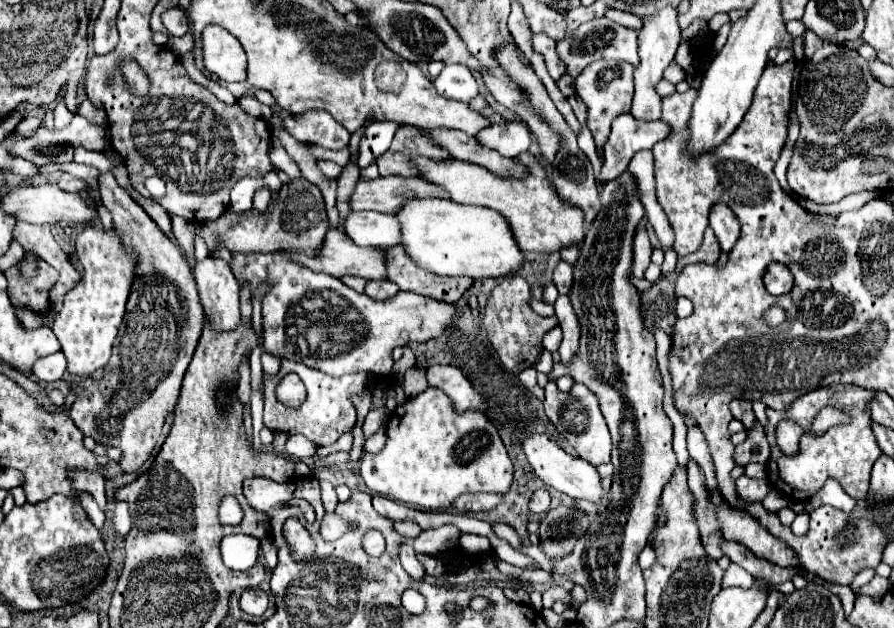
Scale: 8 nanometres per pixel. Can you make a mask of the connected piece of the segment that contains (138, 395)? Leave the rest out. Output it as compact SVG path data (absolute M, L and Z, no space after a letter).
M112 173L98 175L98 189L100 189L102 205L112 213L114 227L120 233L124 247L132 249L138 255L138 265L136 265L136 279L132 281L130 297L128 297L124 321L118 329L116 345L112 349L110 363L104 369L104 377L102 377L102 381L76 381L76 383L72 383L72 391L76 391L80 397L70 407L70 417L72 417L72 421L76 421L76 427L86 437L92 437L96 443L122 449L124 457L120 461L120 467L126 473L132 473L148 461L148 457L162 433L162 425L164 425L166 415L174 411L186 367L192 361L194 349L198 345L198 339L200 339L200 333L204 327L204 311L200 305L200 297L198 297L192 269L190 269L184 253L178 249L178 245L174 245L158 229L158 225L154 225L154 221L144 213L144 209L116 183Z

